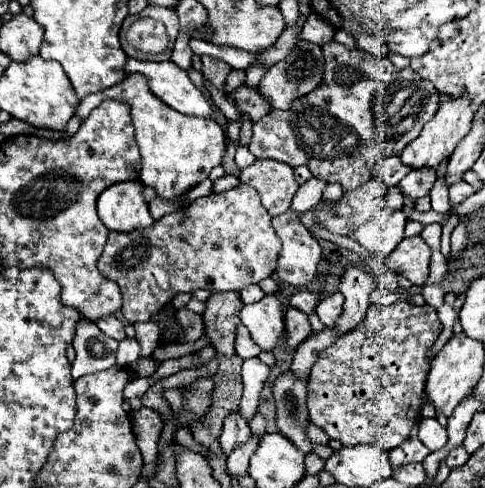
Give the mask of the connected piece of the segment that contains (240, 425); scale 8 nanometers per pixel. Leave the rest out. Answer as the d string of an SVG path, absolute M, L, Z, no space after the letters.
M239 411L227 415L225 423L223 423L223 431L219 435L219 445L225 453L231 453L235 445L245 443L251 437L251 429L249 423L243 419L243 415Z

